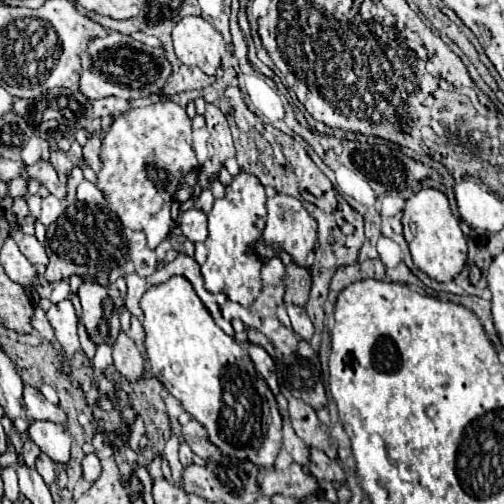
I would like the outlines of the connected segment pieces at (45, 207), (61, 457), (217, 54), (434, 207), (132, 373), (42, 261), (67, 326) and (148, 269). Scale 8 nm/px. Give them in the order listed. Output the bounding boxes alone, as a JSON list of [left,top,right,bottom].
[[40,195,62,225],[28,421,70,465],[172,17,226,75],[402,189,466,281],[112,333,144,383],[18,235,48,265],[46,299,80,357],[128,231,156,277]]

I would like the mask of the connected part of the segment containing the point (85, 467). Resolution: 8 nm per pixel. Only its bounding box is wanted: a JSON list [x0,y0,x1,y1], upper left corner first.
[82,453,102,483]

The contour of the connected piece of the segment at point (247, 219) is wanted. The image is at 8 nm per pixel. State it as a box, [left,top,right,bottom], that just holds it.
[200,171,266,305]

